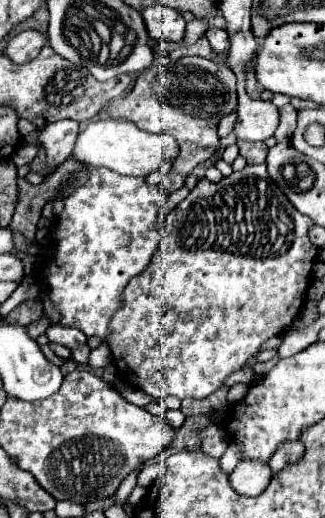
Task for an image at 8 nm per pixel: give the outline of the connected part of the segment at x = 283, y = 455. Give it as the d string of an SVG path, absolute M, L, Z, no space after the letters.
M286 440L282 446L278 446L278 450L268 460L268 464L270 464L270 468L274 472L278 472L278 470L282 470L284 464L296 462L302 454L304 454L304 446L298 440L294 440L294 442L292 440Z

